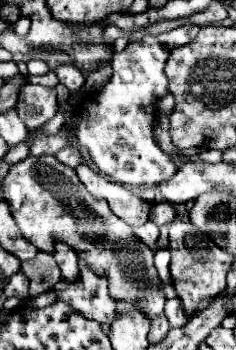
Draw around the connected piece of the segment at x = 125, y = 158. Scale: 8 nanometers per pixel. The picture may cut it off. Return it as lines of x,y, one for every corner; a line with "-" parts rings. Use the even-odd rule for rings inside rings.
188,25
166,35
146,35
142,41
130,41
124,51
114,53
112,57
112,79
82,101
76,127
62,125
56,135
32,131
32,139
28,139
30,155
56,155
60,149
70,145
70,137
74,137
80,147
88,149
98,171
114,177
116,181
152,185
170,179
176,173
176,167
158,147
152,133
156,121
156,101
168,95
164,65
170,51
190,43
198,35
198,29
198,25

